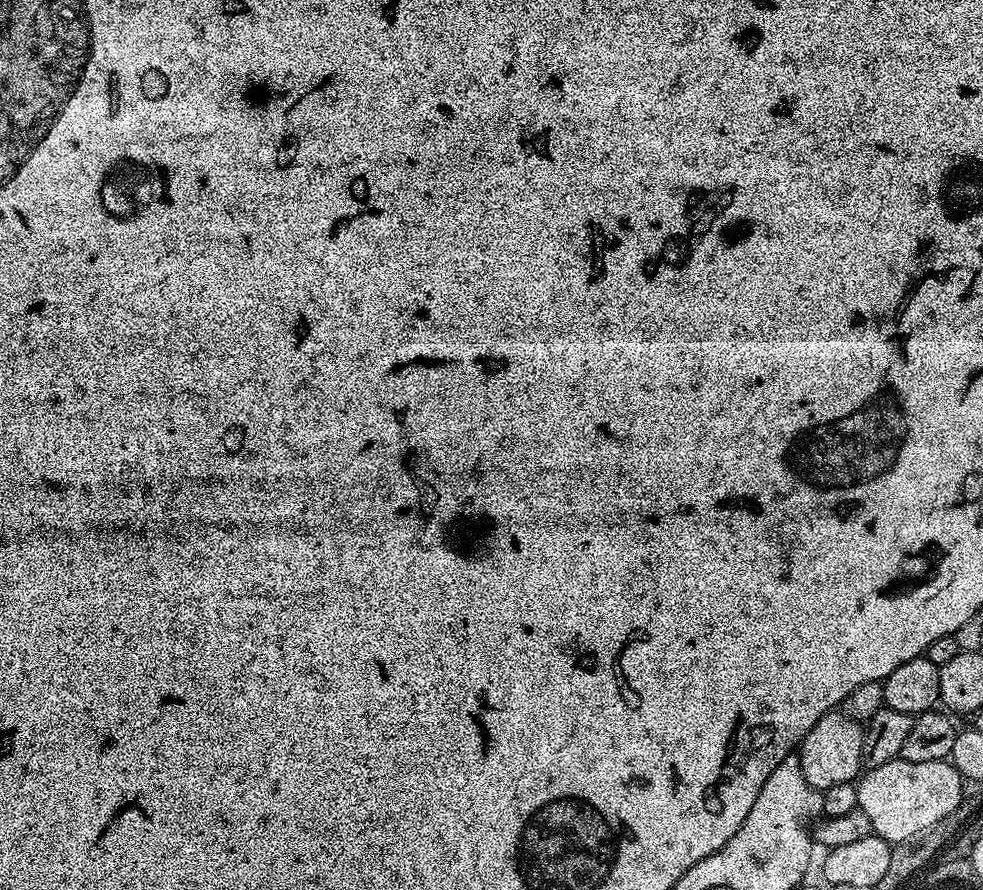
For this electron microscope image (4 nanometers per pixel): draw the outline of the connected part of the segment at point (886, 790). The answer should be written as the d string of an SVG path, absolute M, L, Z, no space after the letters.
M897 758L877 768L869 768L859 777L856 806L870 818L875 835L893 846L900 846L917 839L954 812L966 792L963 783L960 772L948 760L906 762Z

